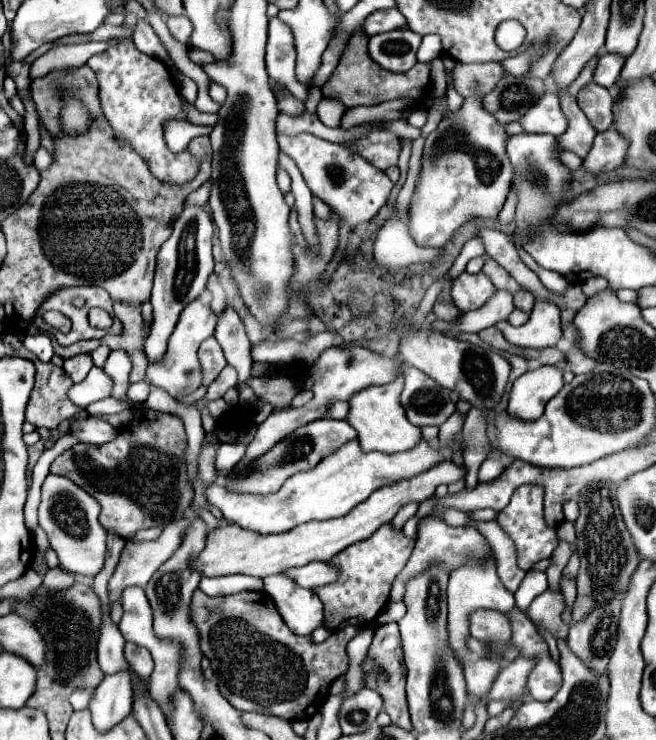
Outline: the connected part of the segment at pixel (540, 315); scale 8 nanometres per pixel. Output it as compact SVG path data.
M539 303L535 305L531 317L521 327L511 327L507 321L497 323L507 337L509 343L519 347L531 347L531 349L547 349L555 347L561 339L561 311L551 303Z

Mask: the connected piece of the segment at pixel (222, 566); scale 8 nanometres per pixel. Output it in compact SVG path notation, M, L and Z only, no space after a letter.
M445 459L427 471L391 483L383 485L381 489L373 491L363 503L359 503L355 509L351 509L343 517L327 519L327 521L309 521L303 525L297 525L291 531L285 533L271 533L271 535L261 535L257 531L241 529L239 525L225 525L215 531L209 531L207 535L207 545L203 549L203 555L195 559L195 569L207 577L221 577L221 575L251 575L251 577L267 577L267 575L277 575L283 573L291 567L301 567L307 565L309 561L329 561L337 553L341 553L345 547L351 543L363 541L371 537L381 525L389 523L395 513L407 505L407 503L421 503L429 497L433 497L437 485L445 483L455 483L467 475L465 465L457 465L451 459Z

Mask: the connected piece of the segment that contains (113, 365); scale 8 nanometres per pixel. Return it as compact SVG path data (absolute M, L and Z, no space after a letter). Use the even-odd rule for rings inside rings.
M111 351L105 365L103 365L103 371L111 377L113 381L113 391L111 391L111 397L117 399L117 401L125 401L129 403L131 407L137 407L137 403L129 401L127 397L127 387L129 387L129 371L131 371L131 361L129 361L129 355L125 351Z

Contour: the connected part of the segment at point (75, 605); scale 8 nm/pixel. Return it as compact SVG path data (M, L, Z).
M75 583L63 591L51 591L41 585L31 601L17 601L13 613L31 621L45 639L43 671L59 685L69 689L95 689L103 681L97 663L97 641L101 631L101 603L93 587Z

